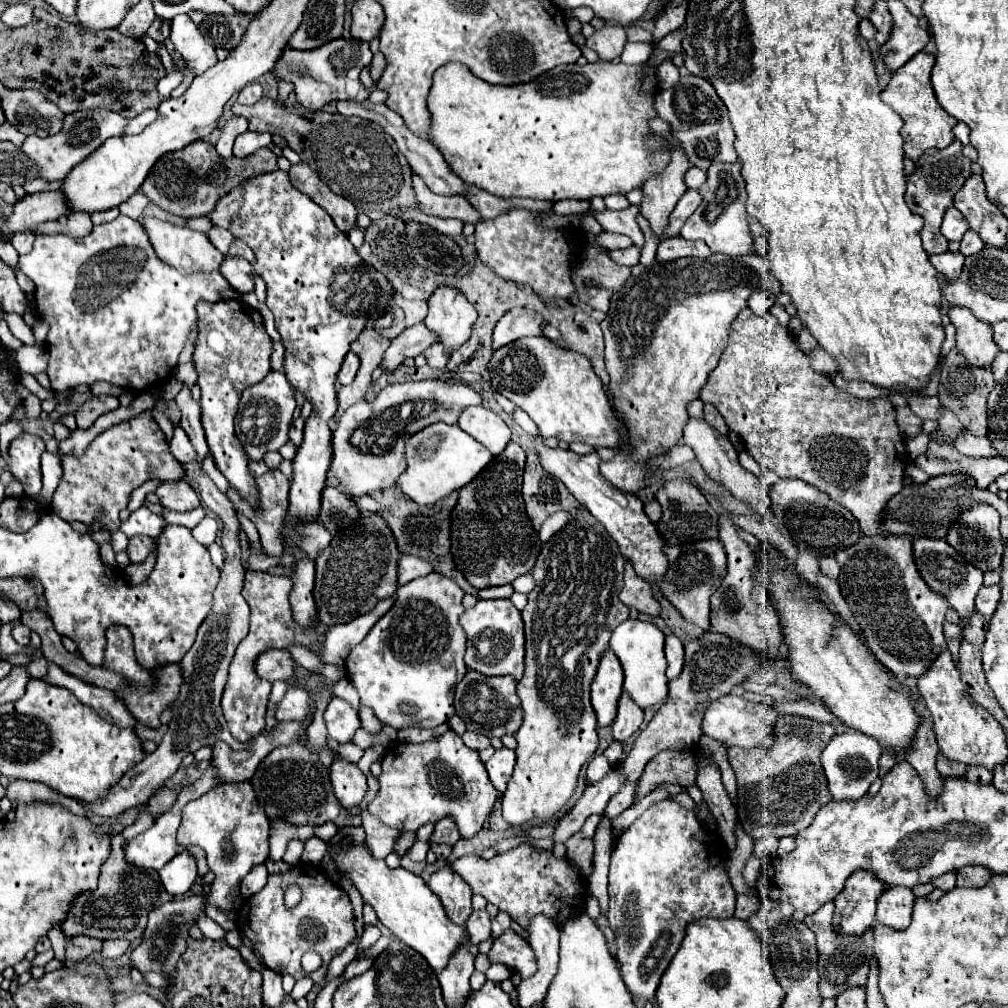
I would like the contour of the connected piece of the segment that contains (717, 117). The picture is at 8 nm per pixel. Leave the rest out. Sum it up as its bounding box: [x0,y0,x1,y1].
[654,75,738,169]

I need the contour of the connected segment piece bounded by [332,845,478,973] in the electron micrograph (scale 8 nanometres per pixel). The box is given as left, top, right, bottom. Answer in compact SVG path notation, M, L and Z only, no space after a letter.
M352 845L350 851L336 849L332 851L332 857L336 859L340 871L354 881L364 903L370 903L376 909L378 919L392 931L392 935L410 945L414 951L422 953L422 957L430 963L430 967L436 973L448 965L450 957L462 945L466 945L472 955L478 953L476 947L468 941L466 931L456 923L450 923L440 899L430 891L430 887L418 875L402 867L390 869L384 863L384 859L372 859L364 845Z

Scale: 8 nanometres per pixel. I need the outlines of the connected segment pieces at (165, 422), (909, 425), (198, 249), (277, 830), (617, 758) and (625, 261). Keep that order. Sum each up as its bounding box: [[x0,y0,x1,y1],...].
[[152,411,172,443],[896,407,922,439],[142,217,224,273],[270,821,318,861],[603,741,626,767],[608,245,640,267]]

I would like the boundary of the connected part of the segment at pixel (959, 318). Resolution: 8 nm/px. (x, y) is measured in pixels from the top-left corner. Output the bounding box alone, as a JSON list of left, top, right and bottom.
[948,307,1000,367]

